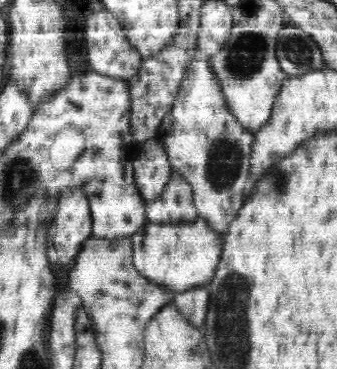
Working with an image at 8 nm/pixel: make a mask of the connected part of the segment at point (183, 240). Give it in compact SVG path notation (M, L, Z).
M197 217L193 222L153 223L141 226L132 239L133 266L142 276L165 286L173 292L189 290L193 287L209 285L216 274L224 248L224 238L218 234L204 218Z

